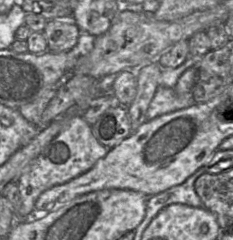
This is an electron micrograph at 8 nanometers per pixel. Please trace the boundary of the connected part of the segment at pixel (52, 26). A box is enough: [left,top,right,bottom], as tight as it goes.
[42,17,81,52]

